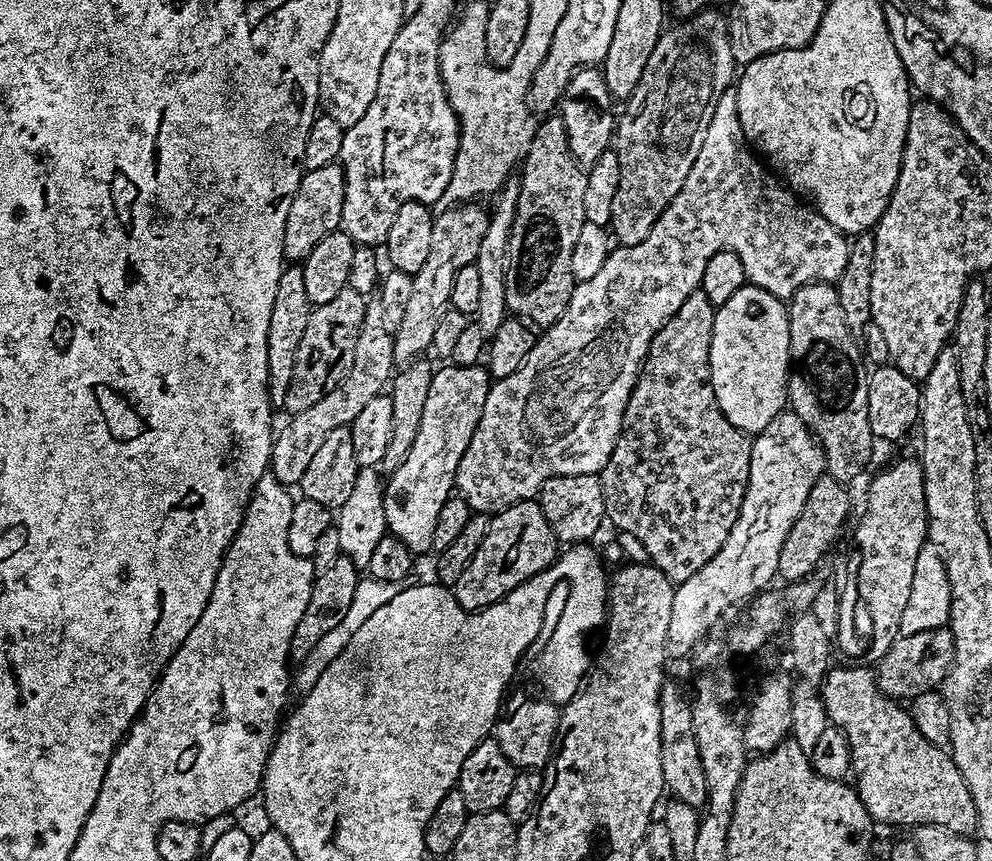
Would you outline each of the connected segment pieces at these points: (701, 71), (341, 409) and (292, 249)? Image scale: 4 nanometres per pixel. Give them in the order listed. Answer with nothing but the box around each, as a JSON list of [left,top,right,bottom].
[[610,11,738,246],[270,298,394,486],[283,163,345,262]]

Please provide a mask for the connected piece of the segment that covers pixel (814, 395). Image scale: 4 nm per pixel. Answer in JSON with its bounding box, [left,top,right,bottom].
[787,282,874,482]

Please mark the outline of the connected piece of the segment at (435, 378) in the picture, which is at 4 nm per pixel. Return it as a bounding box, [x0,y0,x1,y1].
[383,366,490,554]

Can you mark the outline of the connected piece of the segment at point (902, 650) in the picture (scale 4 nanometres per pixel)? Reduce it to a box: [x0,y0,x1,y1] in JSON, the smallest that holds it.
[874,628,954,702]

